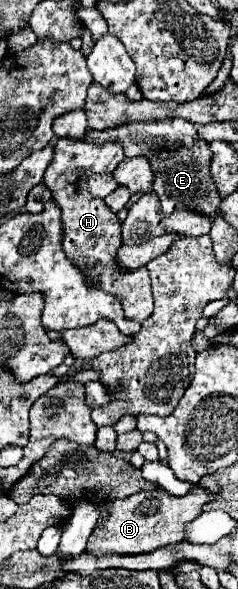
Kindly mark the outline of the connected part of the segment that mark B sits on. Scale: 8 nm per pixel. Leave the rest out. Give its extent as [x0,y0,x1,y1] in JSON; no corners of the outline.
[87,485,215,555]

